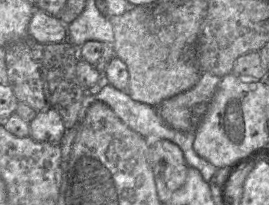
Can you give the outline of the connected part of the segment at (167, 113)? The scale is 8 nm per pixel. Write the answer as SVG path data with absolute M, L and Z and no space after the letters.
M202 73L193 88L162 101L156 110L172 128L182 132L195 132L220 81L220 77L211 73Z

